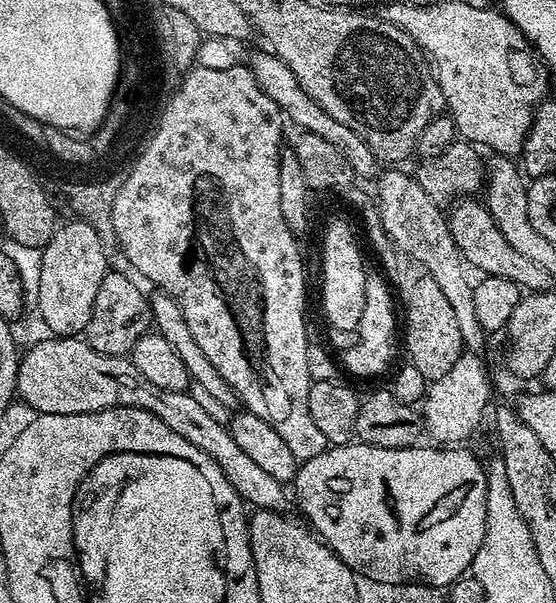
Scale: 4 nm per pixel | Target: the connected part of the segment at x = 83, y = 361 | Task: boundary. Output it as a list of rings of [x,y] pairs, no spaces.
[[[47,336],[36,342],[28,351],[19,355],[20,367],[16,373],[16,394],[36,414],[89,414],[102,412],[115,406],[142,408],[158,416],[165,429],[178,432],[182,440],[190,440],[194,448],[206,452],[222,468],[222,476],[243,498],[249,507],[256,510],[287,511],[288,494],[285,487],[274,476],[259,466],[238,444],[227,426],[218,424],[188,390],[170,392],[158,388],[146,380],[138,368],[134,368],[131,357],[110,356],[94,352],[90,344],[80,336]]]

